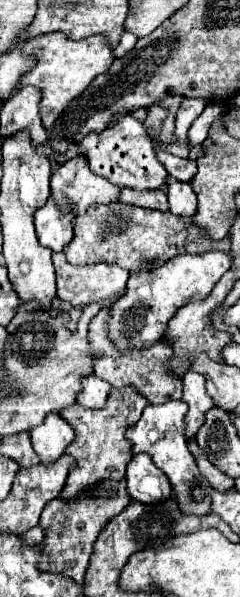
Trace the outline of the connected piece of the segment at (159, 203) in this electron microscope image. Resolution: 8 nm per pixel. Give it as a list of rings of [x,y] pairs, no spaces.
[[[122,188],[120,198],[122,204],[134,204],[140,208],[154,208],[154,210],[168,210],[168,200],[162,190],[132,190]]]

